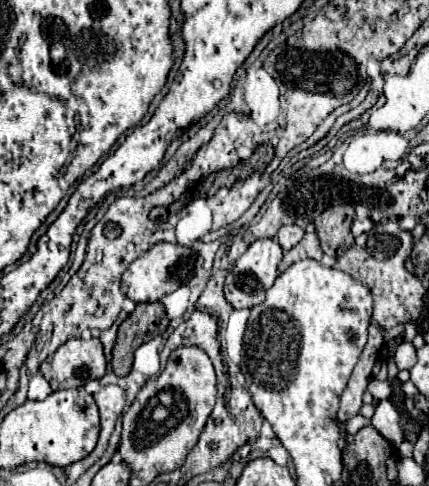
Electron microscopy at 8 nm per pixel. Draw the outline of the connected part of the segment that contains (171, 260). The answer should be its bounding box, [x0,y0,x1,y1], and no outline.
[122,242,194,302]

